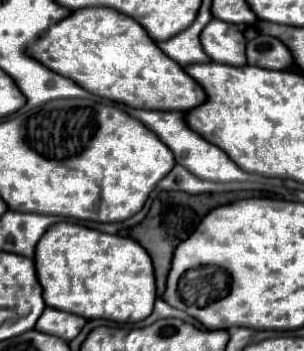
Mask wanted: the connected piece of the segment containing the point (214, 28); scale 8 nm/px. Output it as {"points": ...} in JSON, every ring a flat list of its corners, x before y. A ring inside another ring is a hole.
{"points":[[213,18,201,32,201,44,213,62,229,62,229,66,245,64,247,42,235,24]]}

